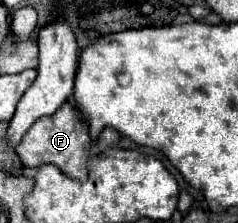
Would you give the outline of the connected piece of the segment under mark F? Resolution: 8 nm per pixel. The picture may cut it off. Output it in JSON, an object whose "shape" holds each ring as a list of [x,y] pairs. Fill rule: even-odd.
{"shape":[[[68,100],[64,106],[60,106],[52,116],[40,118],[24,136],[24,140],[16,146],[16,154],[20,156],[22,164],[28,168],[40,168],[44,164],[58,166],[64,174],[68,174],[74,180],[88,180],[88,158],[96,152],[104,152],[108,146],[116,146],[120,142],[120,134],[112,128],[104,128],[98,140],[90,140],[86,124],[80,120],[74,102]]]}

